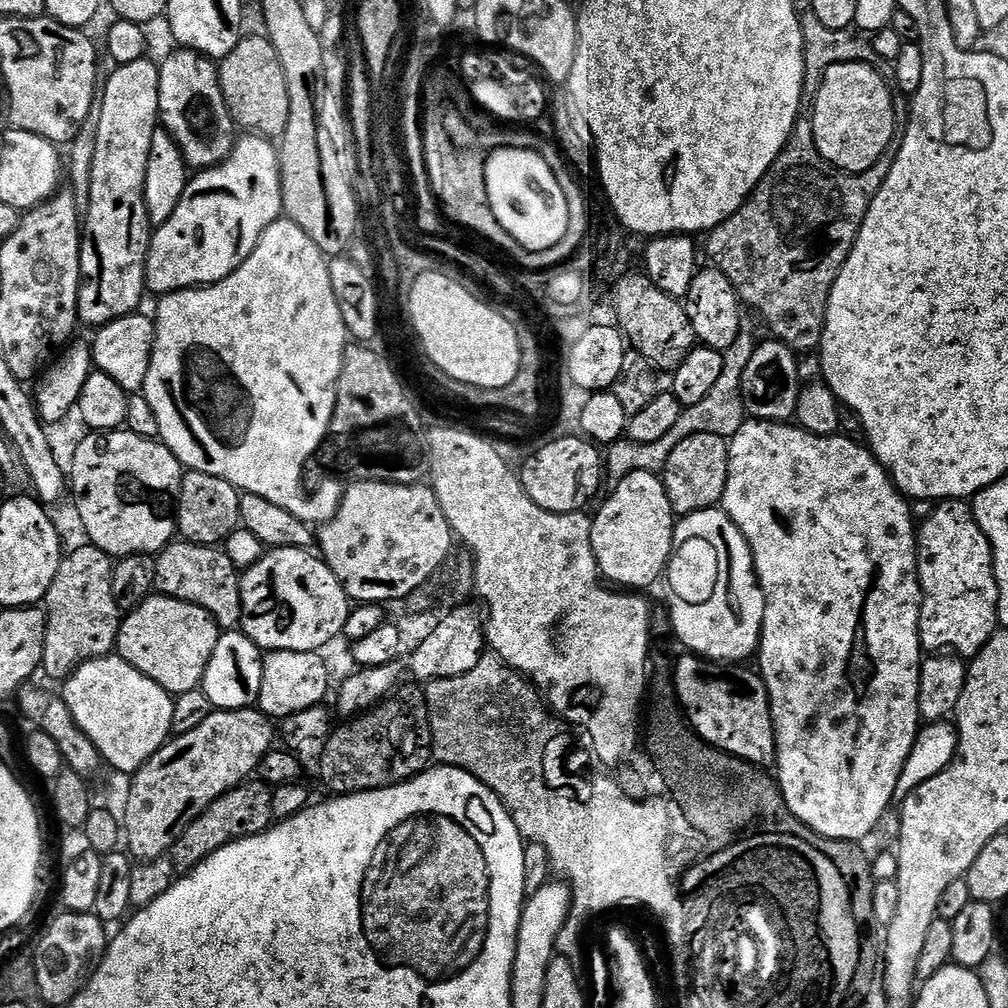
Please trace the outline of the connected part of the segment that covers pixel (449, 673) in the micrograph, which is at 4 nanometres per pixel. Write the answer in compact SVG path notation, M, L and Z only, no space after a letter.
M464 604L450 611L422 640L408 668L418 682L445 680L474 670L486 650L486 628L481 609Z

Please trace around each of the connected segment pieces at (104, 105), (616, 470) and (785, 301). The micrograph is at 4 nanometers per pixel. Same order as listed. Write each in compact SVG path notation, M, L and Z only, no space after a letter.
M145 58L111 70L98 100L98 142L94 146L90 202L82 220L78 294L81 325L99 326L128 316L141 307L140 299L146 296L144 267L148 261L150 225L144 183L150 142L154 142L160 124L160 66L155 59Z
M748 318L741 319L740 333L734 342L734 346L730 346L724 353L724 369L718 378L718 383L711 388L710 394L706 394L706 398L702 398L702 402L698 402L698 406L684 408L677 424L663 438L658 438L658 442L634 442L627 438L621 438L607 445L607 487L609 489L616 488L618 482L622 482L622 478L626 478L635 472L663 473L674 446L678 446L678 442L682 442L685 438L690 438L694 434L718 434L725 438L732 437L746 422L740 383L742 382L743 371L746 370L746 364L751 355L754 354L757 345L758 337L756 338L755 326L748 321Z
M801 118L796 122L788 145L781 150L780 157L770 166L762 182L758 182L745 204L730 219L707 233L708 256L712 259L709 261L730 278L741 301L760 312L772 331L769 333L796 354L819 349L830 290L858 238L878 190L882 190L898 158L898 150L902 150L903 141L903 131L896 131L892 144L887 146L880 160L865 172L852 175L840 172L823 160L812 139L811 119Z

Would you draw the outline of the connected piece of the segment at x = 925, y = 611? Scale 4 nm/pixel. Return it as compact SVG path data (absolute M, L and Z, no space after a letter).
M941 500L933 508L936 509L924 521L919 521L916 534L916 572L920 576L920 591L924 594L924 603L920 606L920 642L932 654L948 653L955 654L960 658L971 658L977 656L988 644L988 639L996 635L998 631L996 611L1000 601L1000 591L996 585L996 571L992 568L992 547L986 534L982 534L982 530L972 513L972 505L968 500Z

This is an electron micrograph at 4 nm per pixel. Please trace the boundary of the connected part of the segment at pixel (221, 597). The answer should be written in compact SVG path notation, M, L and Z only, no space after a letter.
M173 542L156 556L155 591L162 596L202 606L202 610L209 612L221 629L236 630L240 628L242 618L241 575L241 569L236 568L230 558L226 558L223 547Z

